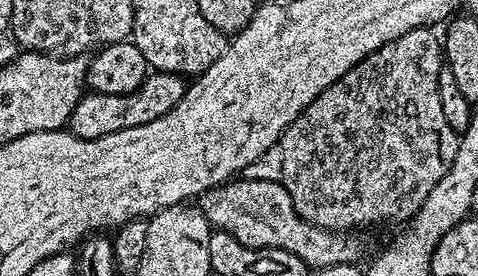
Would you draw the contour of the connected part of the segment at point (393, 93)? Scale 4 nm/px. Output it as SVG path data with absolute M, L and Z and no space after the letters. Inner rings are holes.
M430 28L414 29L385 43L377 51L373 51L364 61L354 65L344 77L337 79L337 83L333 83L328 89L321 91L321 95L317 95L317 99L313 99L313 103L309 103L309 107L305 107L305 111L283 132L277 146L283 156L281 159L281 171L283 172L281 184L285 187L285 191L289 191L289 195L293 199L293 207L297 211L297 215L301 215L301 219L332 231L360 231L359 229L365 228L366 225L379 225L382 221L410 222L415 212L421 207L421 203L425 203L425 199L429 199L429 191L433 191L433 187L437 187L437 183L441 183L445 171L449 171L449 167L453 167L460 134L455 133L453 127L449 127L449 123L445 119L445 111L441 111L439 76L445 67L445 58L440 38L438 36L435 38L431 33L434 32Z

